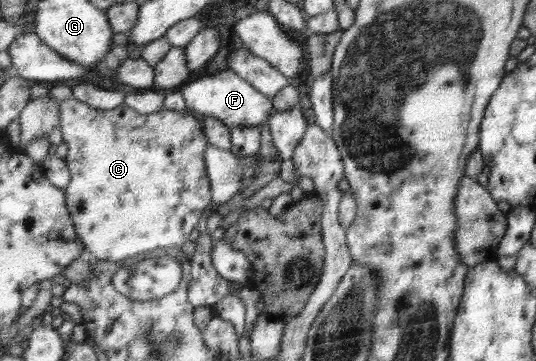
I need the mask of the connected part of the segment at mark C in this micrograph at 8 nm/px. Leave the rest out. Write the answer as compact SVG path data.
M74 97L59 102L60 109L60 132L64 144L68 145L68 153L65 161L69 168L71 179L67 188L67 209L71 212L72 221L75 224L75 232L78 233L80 241L83 242L85 254L92 255L96 259L114 261L122 263L122 260L134 257L138 254L153 251L156 248L180 248L190 241L190 232L196 226L196 222L202 216L202 210L208 206L210 198L211 184L208 184L206 150L207 135L202 134L200 122L192 116L192 109L182 109L179 111L162 110L152 114L140 114L133 108L122 103L112 110L100 110L92 108L84 101L76 100Z

